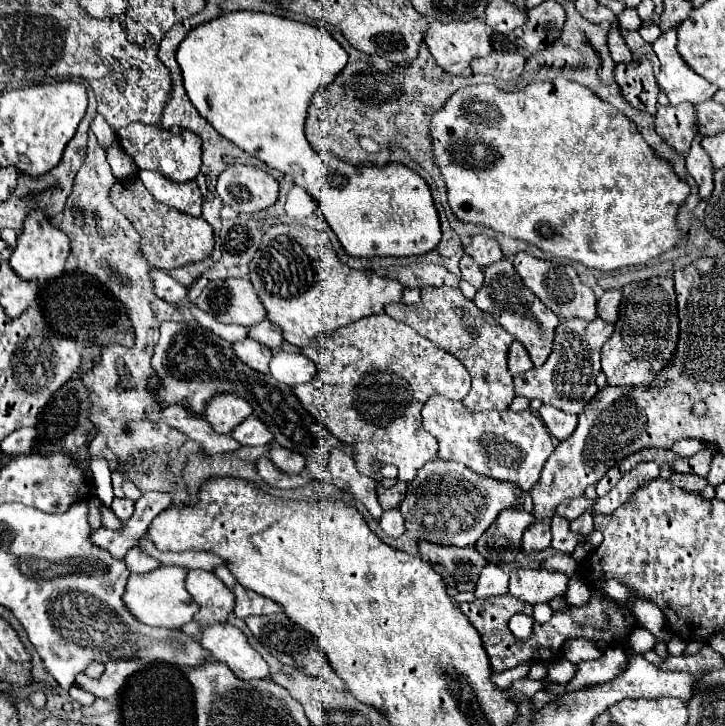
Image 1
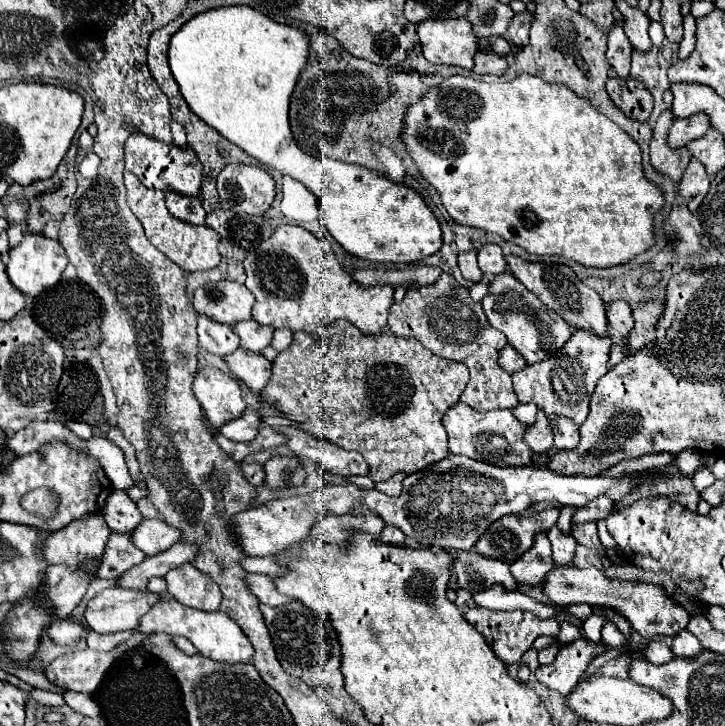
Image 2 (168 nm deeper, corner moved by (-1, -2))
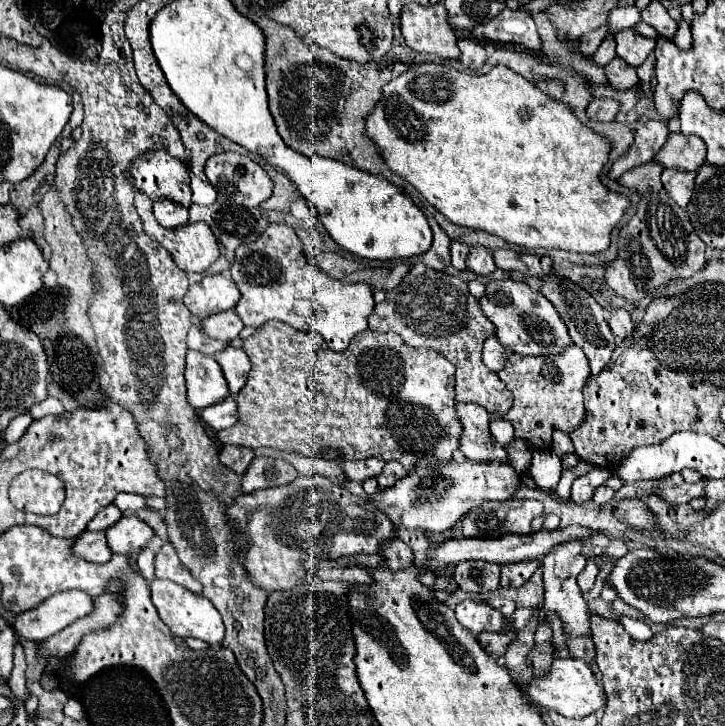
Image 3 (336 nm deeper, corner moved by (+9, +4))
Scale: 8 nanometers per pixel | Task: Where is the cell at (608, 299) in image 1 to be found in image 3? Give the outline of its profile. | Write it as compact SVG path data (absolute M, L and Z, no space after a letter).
M622 307L612 309L610 319L608 319L608 325L610 325L612 333L616 337L620 337L620 339L626 339L632 333L632 329L634 329L634 323L632 323L630 313L626 309L622 309Z

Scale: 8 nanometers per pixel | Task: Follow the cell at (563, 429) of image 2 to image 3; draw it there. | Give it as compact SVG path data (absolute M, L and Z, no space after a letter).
M554 429L554 433L552 433L552 447L554 447L554 453L556 455L566 455L566 453L572 453L574 451L572 441L570 441L570 435L562 433L560 429Z

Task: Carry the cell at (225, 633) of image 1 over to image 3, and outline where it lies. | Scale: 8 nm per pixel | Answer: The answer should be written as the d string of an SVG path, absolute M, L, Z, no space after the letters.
M154 579L150 583L150 597L154 601L154 607L158 611L158 617L170 627L170 631L178 637L196 637L206 641L208 645L220 645L224 637L224 623L216 607L204 597L204 595L194 595L186 591L184 587L164 581L164 579Z

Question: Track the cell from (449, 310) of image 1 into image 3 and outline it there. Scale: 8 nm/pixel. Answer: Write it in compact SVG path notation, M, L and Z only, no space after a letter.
M418 263L402 279L402 285L388 291L386 299L382 303L376 303L376 307L374 307L368 321L370 321L372 331L398 333L408 345L430 347L430 349L442 353L448 361L452 361L456 365L456 401L460 401L460 403L478 403L490 413L506 413L506 409L510 409L512 393L506 389L506 385L502 385L498 373L488 369L482 361L482 345L484 345L486 337L494 335L494 325L482 313L478 299L470 295L468 285L466 285L464 279L458 279L454 275L448 275L448 273L426 267L424 263Z

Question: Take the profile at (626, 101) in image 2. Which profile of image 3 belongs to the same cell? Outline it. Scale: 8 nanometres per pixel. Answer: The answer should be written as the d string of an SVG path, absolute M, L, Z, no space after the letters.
M596 97L588 105L588 117L598 119L598 121L614 121L620 111L620 103L610 97Z

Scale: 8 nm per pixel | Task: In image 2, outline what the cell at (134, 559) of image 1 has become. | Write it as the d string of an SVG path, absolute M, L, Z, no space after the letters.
M110 535L106 541L106 551L102 557L102 567L98 571L98 577L116 581L118 575L140 563L140 559L144 557L146 555L138 547L134 547L128 535Z

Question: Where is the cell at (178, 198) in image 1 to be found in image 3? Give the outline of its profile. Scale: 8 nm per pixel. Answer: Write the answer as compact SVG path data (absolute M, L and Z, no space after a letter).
M154 201L154 217L162 227L174 229L188 223L188 209L176 201Z

